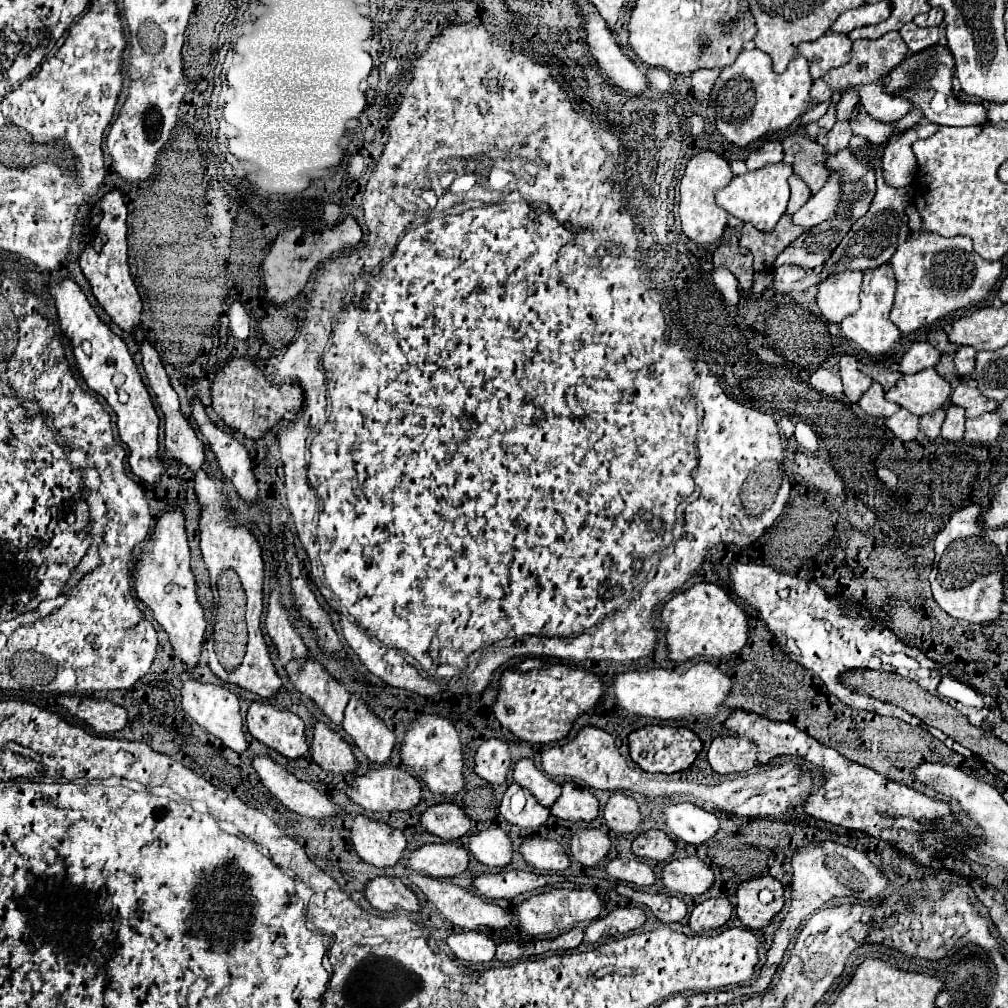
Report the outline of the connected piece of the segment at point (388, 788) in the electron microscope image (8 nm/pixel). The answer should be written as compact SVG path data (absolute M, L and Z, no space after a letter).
M383 764L381 768L369 768L363 776L355 776L345 794L371 812L409 810L421 798L421 784L407 770Z

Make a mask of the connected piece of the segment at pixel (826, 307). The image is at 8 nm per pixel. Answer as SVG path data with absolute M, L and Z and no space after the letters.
M839 272L831 274L819 282L817 306L823 318L829 322L843 322L847 316L855 313L860 306L863 272Z

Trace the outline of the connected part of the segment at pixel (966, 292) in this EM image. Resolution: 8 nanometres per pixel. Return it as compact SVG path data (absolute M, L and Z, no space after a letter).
M911 232L903 244L897 246L889 260L895 272L897 294L891 310L893 324L911 334L935 320L983 302L1001 278L1001 262L987 262L975 250L967 236L945 238L935 232Z

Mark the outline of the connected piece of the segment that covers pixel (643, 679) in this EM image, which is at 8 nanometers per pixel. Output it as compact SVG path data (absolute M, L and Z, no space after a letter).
M697 662L687 672L665 670L665 668L645 668L613 676L613 692L617 704L631 714L649 716L659 720L675 720L685 716L695 716L697 720L707 720L717 714L717 706L731 688L731 680L713 664Z

